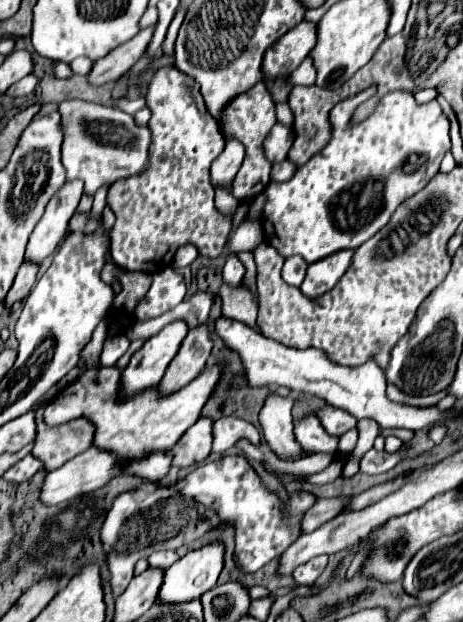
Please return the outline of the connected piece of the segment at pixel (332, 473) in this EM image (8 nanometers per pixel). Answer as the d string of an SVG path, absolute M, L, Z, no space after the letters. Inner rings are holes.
M333 460L331 464L320 473L307 476L306 482L308 482L308 484L316 484L316 486L334 482L334 480L341 476L343 466L344 462L342 462L342 460Z

